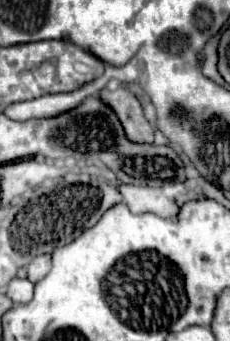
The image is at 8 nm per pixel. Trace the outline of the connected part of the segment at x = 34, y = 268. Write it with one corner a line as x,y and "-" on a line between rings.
41,254
37,256
29,266
27,266
27,272
29,272
29,280
33,284
37,284
41,278
45,278
45,274
49,272
51,268
51,254

